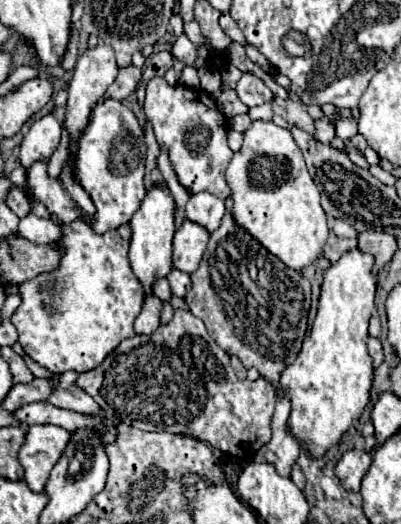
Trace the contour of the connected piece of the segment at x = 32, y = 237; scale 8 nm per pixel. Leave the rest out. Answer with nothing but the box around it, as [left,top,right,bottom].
[18,213,62,243]

